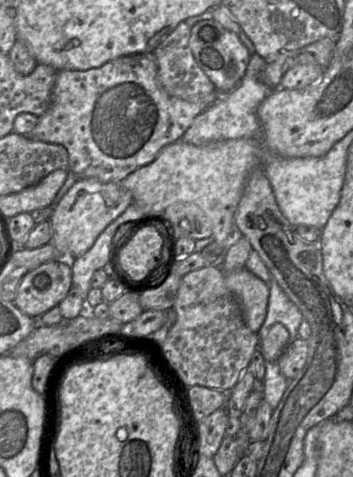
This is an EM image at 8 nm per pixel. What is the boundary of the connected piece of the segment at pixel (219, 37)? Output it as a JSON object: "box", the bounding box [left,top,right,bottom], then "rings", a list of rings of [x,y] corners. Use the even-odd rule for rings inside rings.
{"box":[189,20,251,97],"rings":[[[215,20],[200,21],[191,27],[189,47],[196,63],[214,84],[219,97],[221,94],[230,93],[238,86],[251,57],[238,35],[225,29]]]}

